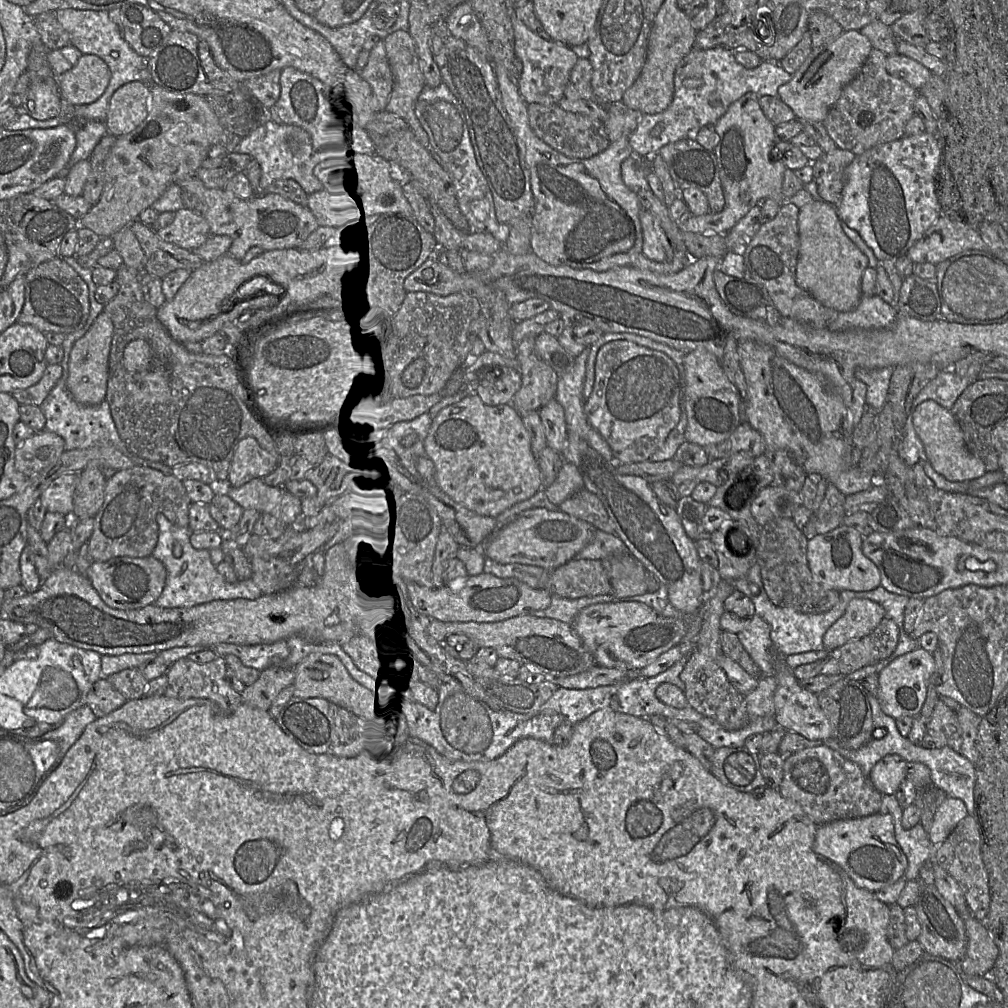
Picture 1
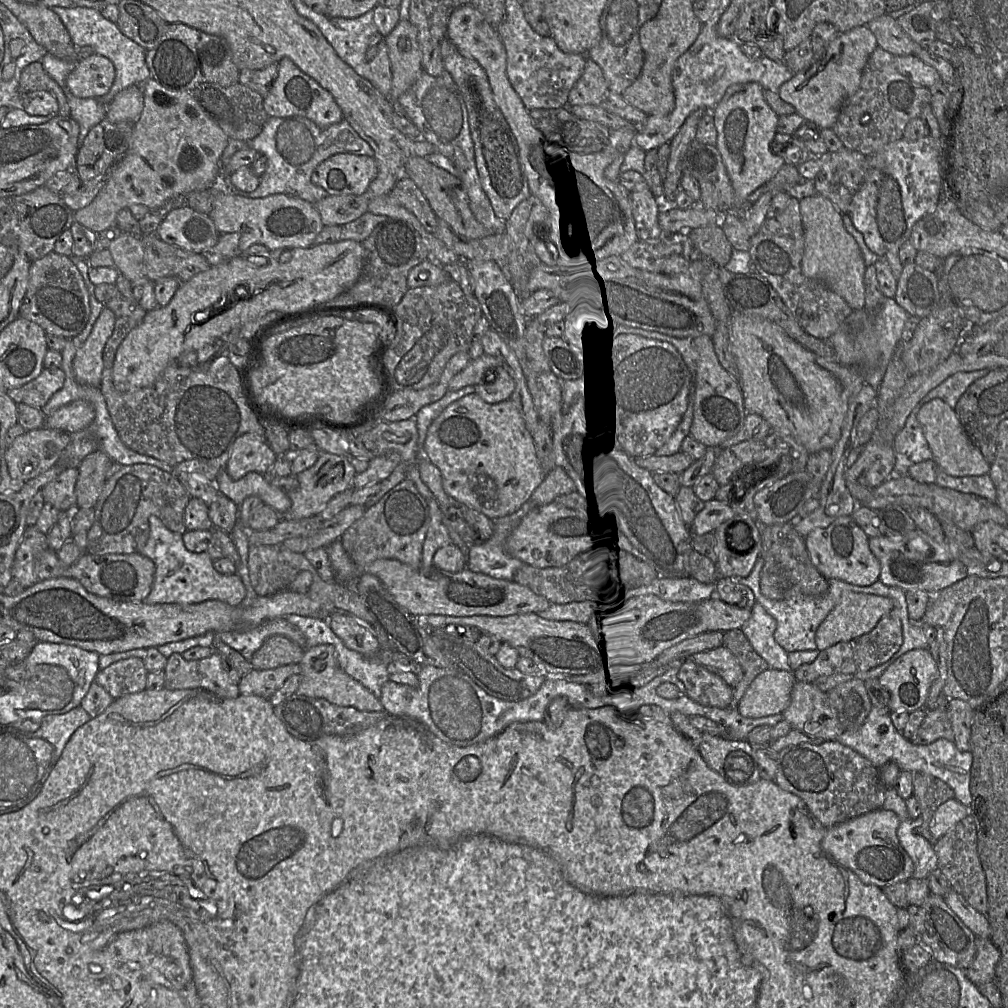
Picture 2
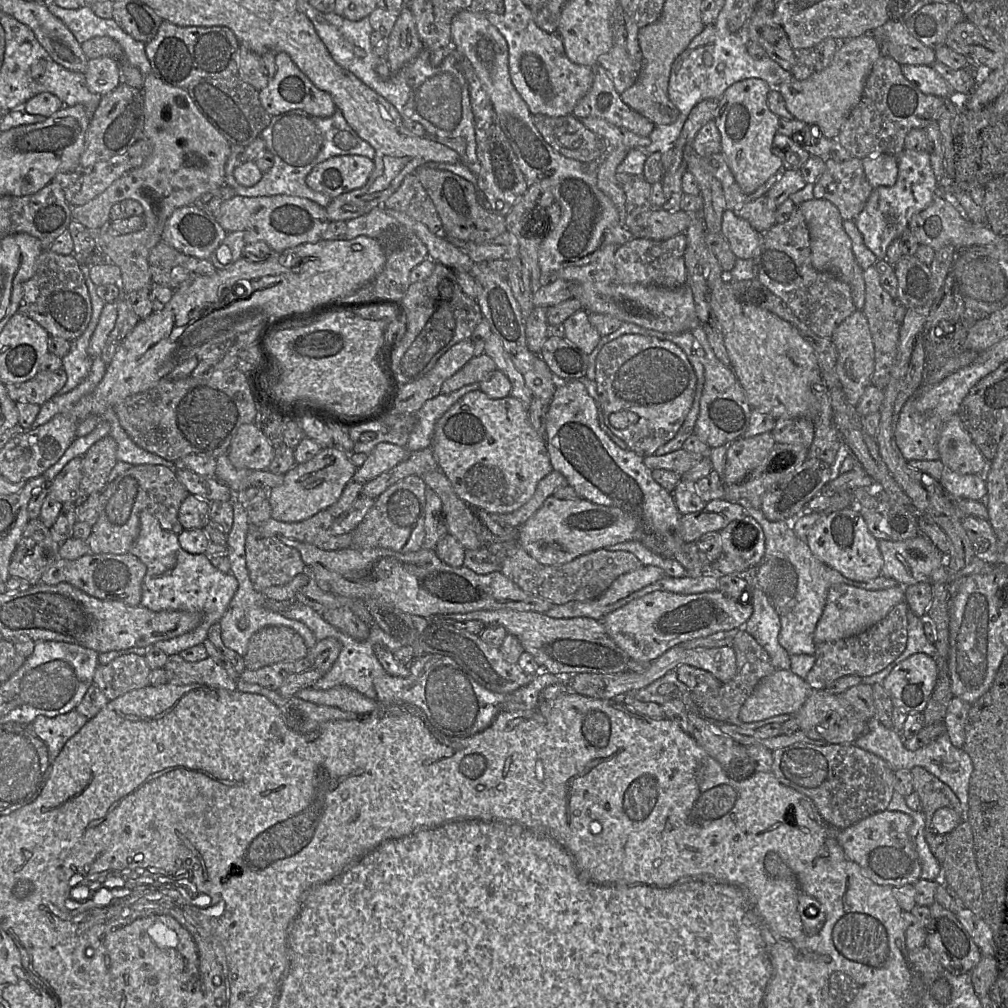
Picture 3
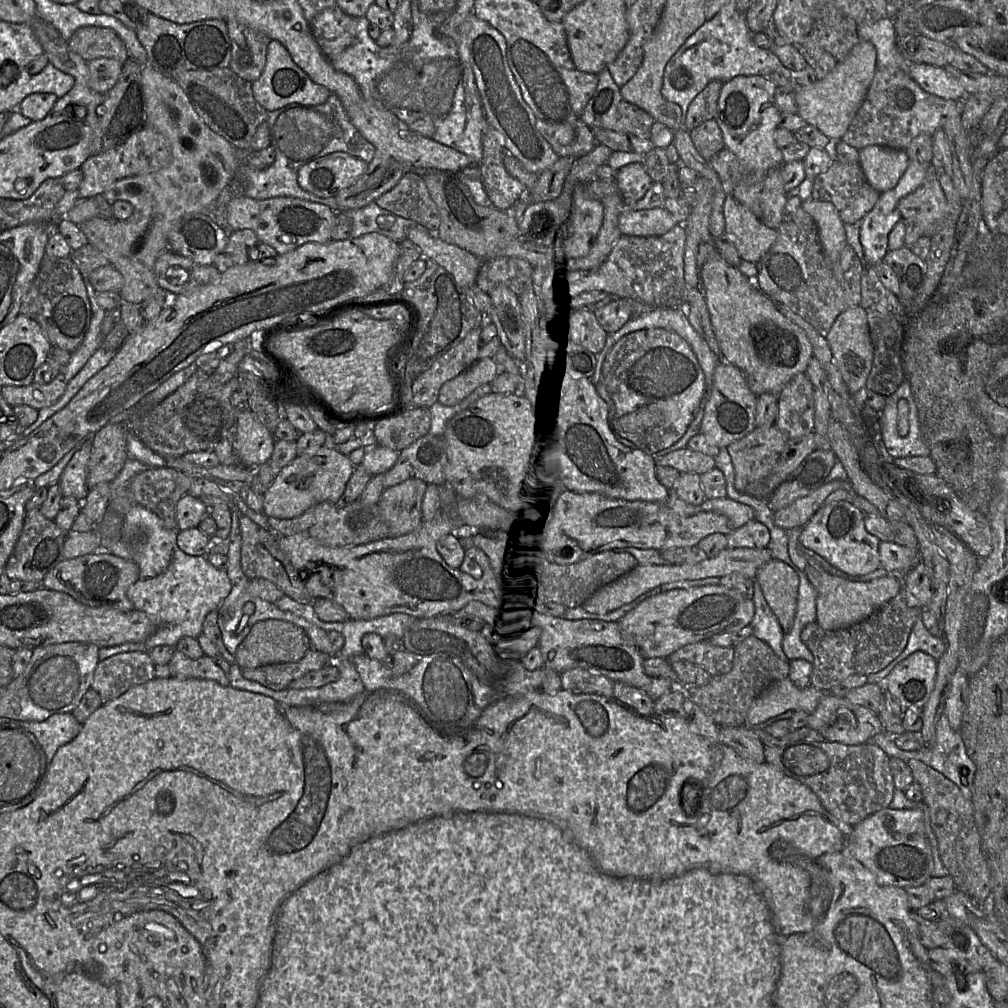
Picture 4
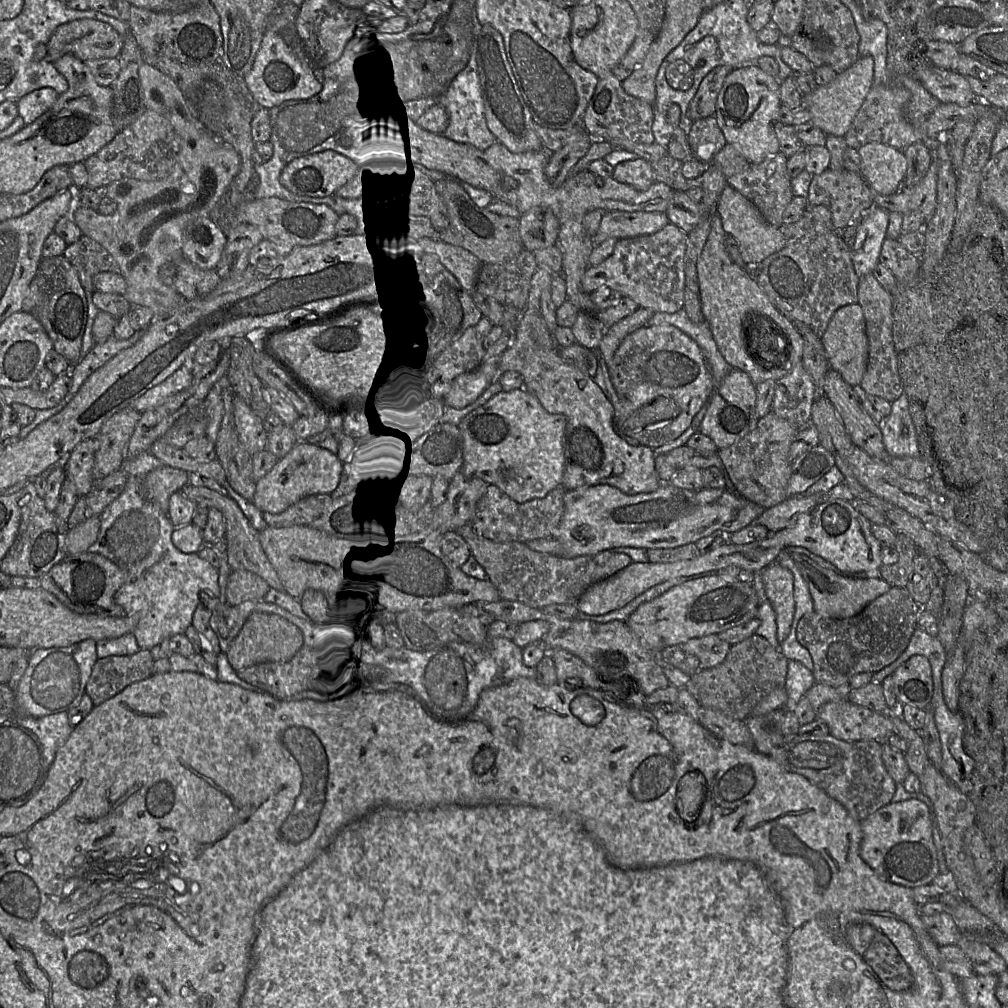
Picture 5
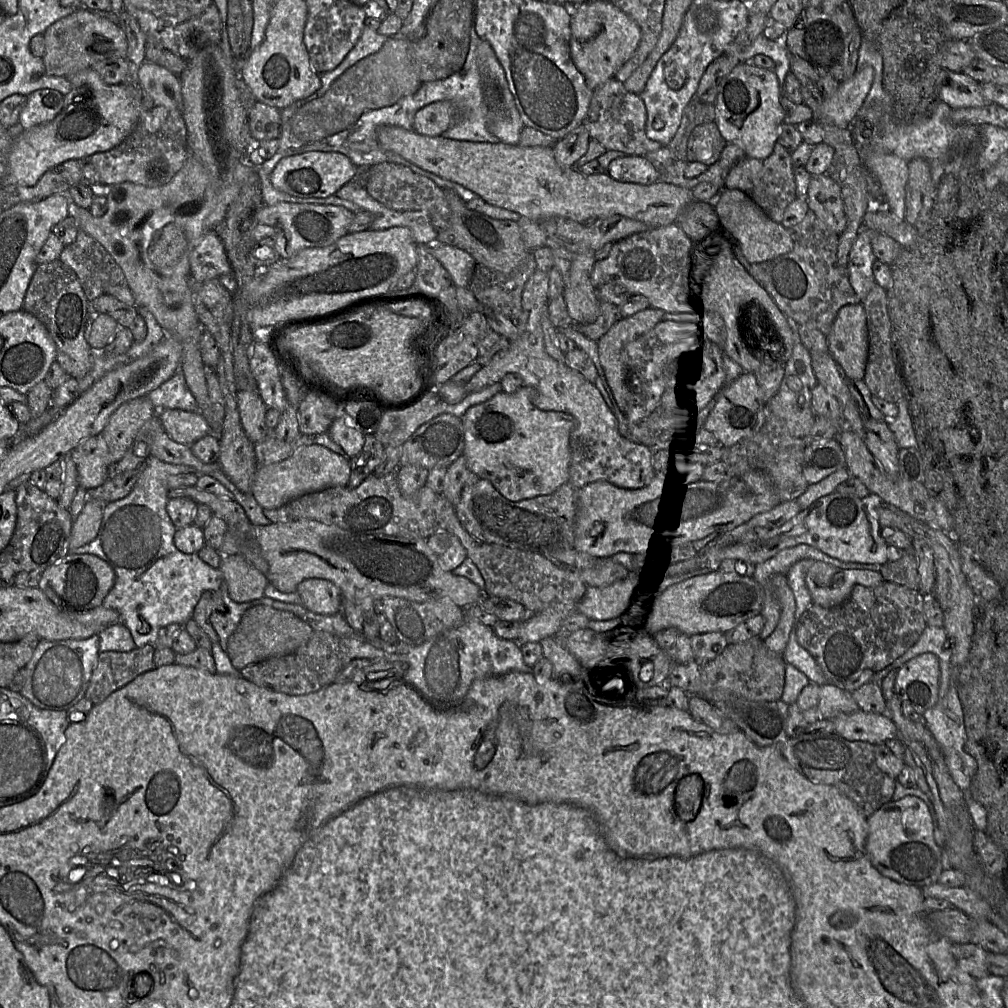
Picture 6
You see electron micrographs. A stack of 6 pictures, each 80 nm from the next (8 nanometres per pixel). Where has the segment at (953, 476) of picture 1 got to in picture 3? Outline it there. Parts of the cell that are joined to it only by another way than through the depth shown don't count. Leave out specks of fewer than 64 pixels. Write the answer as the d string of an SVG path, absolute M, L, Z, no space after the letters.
M959 415L950 418L938 440L939 460L945 469L958 474L982 474L988 462L971 439Z

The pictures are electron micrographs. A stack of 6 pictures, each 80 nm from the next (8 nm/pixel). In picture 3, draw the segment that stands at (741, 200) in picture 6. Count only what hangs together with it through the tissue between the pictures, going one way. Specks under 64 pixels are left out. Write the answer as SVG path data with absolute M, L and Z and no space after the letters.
M729 209L723 213L721 233L728 240L736 257L741 259L753 259L762 239L762 233Z

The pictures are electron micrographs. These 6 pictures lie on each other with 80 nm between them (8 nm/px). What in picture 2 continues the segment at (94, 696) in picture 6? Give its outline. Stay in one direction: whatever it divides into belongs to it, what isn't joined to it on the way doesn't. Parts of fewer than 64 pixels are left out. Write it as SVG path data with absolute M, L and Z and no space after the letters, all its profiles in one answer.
M130 657L99 670L94 681L117 699L146 689L147 675L143 660Z

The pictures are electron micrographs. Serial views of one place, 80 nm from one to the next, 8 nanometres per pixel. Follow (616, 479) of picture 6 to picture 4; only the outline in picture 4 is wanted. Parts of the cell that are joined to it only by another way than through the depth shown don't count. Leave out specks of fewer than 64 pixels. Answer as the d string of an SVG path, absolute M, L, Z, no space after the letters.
M558 367L556 384L545 406L544 415L553 422L556 429L555 455L560 489L576 493L595 492L626 501L663 502L667 499L671 491L655 476L655 456L638 448L629 448L616 439L609 423L608 404L599 396L591 379Z

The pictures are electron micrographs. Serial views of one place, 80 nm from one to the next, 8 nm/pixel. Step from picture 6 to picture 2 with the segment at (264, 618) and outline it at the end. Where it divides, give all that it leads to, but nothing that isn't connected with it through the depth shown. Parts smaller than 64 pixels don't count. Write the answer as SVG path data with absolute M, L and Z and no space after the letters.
M283 635L267 638L253 654L250 664L255 670L267 670L288 664L299 663L305 649Z

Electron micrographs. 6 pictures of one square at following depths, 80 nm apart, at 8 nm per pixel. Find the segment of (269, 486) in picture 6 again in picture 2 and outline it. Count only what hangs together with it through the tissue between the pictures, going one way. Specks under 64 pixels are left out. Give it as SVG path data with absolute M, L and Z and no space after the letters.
M320 453L317 462L311 468L296 476L299 488L287 493L292 504L290 510L282 515L282 519L297 521L317 515L333 497L351 487L355 475L356 470L348 457Z

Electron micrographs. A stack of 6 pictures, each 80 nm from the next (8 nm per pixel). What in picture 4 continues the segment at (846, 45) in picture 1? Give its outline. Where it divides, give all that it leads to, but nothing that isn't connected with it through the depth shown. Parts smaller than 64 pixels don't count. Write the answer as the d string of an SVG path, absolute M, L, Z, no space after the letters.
M860 40L846 58L837 62L828 75L809 85L798 85L791 78L778 72L771 73L771 79L777 87L792 88L797 104L797 113L807 124L816 127L833 141L842 141L854 116L860 108L868 88L877 70L877 52L875 46Z

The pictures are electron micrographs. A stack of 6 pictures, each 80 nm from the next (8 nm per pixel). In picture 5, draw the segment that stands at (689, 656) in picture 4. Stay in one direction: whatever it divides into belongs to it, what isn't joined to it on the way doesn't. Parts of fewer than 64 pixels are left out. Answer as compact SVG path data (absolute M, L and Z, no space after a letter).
M718 634L692 638L682 645L686 653L698 658L701 669L709 669L721 664L730 648L731 645L720 639Z

